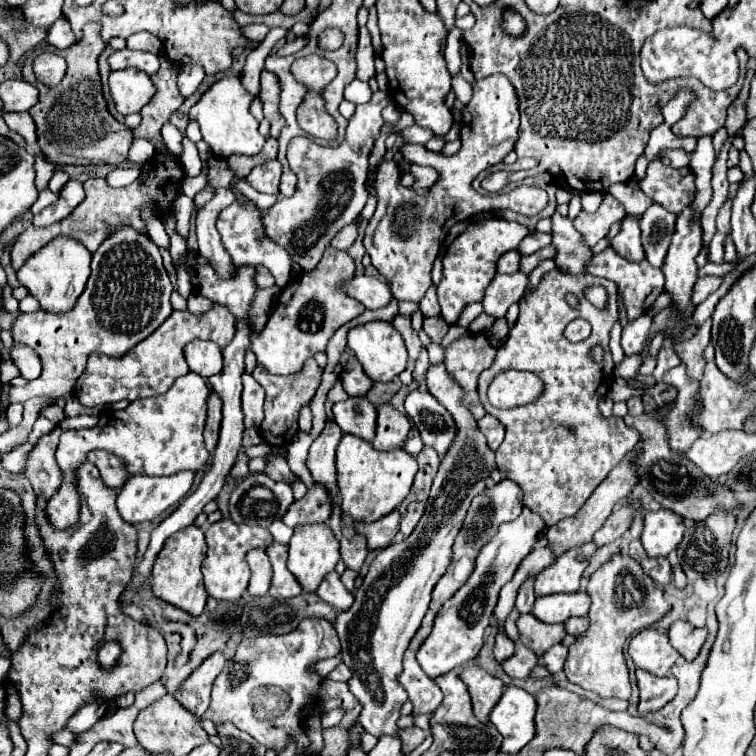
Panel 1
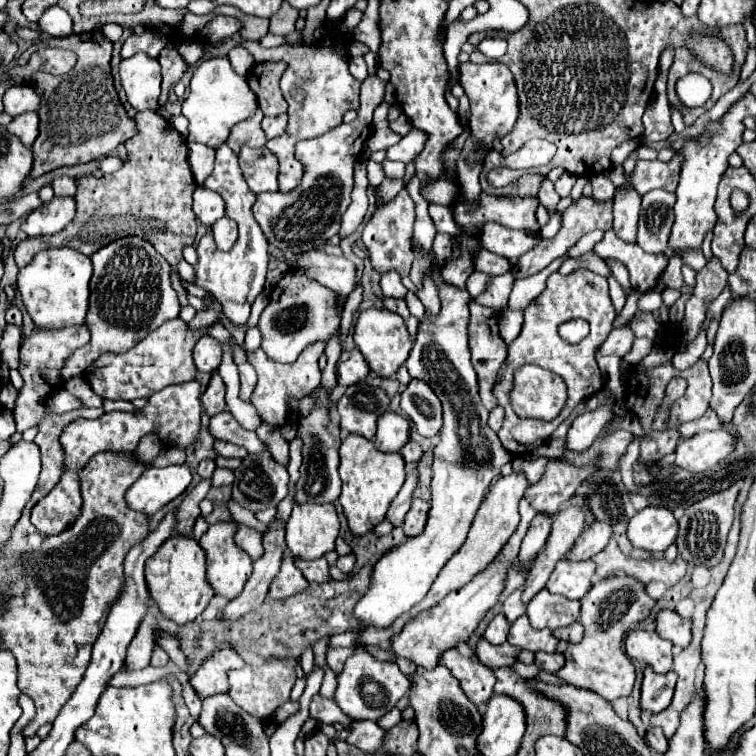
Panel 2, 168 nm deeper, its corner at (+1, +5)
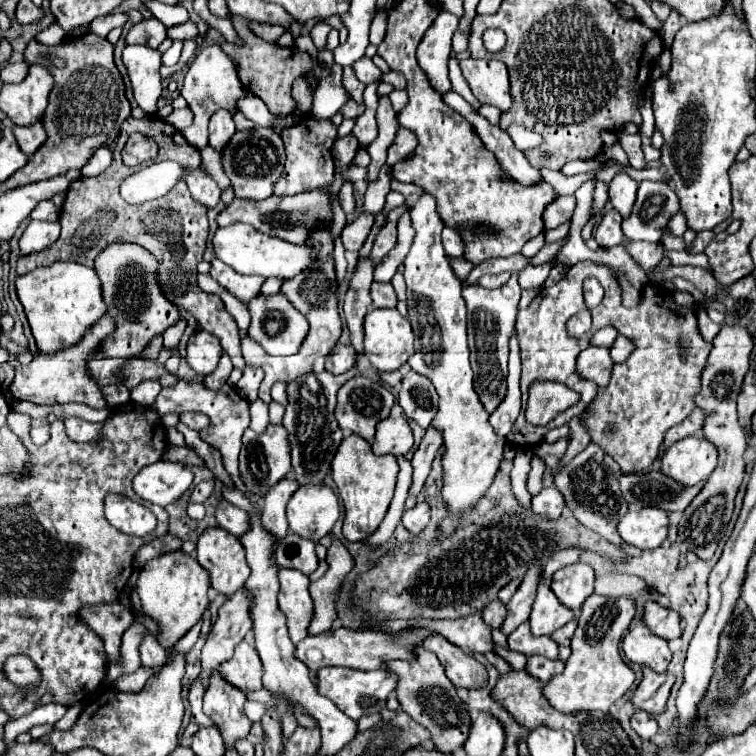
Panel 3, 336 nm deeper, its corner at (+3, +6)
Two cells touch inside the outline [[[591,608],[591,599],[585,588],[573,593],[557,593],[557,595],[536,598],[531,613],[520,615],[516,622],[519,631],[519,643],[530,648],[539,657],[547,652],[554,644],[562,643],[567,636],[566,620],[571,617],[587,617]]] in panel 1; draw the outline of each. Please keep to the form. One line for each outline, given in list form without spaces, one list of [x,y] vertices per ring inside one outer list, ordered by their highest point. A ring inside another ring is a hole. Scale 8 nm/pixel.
[[[585,588],[573,593],[536,598],[531,614],[547,623],[565,623],[571,617],[587,617],[591,608],[591,599]]]
[[[531,613],[520,615],[516,624],[519,643],[530,648],[530,651],[534,651],[539,657],[554,644],[562,643],[567,636],[565,623],[542,622]]]

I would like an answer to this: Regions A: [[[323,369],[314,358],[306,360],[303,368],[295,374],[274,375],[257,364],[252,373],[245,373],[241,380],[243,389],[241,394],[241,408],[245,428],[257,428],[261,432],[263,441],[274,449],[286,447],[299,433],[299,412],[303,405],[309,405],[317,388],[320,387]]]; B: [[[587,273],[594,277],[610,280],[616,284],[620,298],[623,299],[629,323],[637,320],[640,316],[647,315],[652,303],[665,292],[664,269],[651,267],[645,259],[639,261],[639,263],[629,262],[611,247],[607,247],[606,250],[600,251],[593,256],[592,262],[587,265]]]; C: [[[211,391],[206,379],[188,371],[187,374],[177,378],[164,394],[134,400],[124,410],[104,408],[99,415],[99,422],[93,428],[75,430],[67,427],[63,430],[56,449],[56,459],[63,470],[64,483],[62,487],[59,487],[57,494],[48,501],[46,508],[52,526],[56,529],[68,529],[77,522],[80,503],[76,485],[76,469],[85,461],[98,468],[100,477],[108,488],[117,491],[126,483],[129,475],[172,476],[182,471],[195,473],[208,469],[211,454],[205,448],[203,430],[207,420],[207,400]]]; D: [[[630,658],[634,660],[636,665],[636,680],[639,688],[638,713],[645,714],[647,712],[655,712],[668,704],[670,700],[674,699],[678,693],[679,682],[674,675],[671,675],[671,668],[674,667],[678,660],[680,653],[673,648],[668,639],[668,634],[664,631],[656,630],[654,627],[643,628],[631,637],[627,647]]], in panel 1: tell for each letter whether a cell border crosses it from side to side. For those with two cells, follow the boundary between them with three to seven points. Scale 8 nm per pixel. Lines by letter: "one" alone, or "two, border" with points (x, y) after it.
A: two, border (251, 373), (264, 391), (263, 419), (259, 429)
B: one
C: two, border (87, 460), (86, 453), (89, 450), (103, 449), (118, 459), (128, 475)
D: two, border (638, 669), (644, 669), (660, 676), (671, 675)

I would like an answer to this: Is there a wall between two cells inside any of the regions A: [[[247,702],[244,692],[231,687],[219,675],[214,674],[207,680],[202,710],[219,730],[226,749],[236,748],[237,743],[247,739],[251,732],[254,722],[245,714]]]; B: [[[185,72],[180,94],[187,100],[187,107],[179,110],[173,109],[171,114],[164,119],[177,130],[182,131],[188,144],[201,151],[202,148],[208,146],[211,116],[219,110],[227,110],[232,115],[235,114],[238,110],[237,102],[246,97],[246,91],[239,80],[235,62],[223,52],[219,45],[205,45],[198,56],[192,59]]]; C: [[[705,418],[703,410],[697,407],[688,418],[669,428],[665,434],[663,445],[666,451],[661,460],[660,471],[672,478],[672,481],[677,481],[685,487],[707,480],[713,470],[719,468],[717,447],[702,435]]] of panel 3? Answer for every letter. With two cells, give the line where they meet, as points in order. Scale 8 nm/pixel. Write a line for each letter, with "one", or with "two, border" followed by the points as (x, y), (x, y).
A: one
B: two, border (187, 106), (192, 120), (182, 131)
C: two, border (701, 433), (691, 433), (666, 448)

